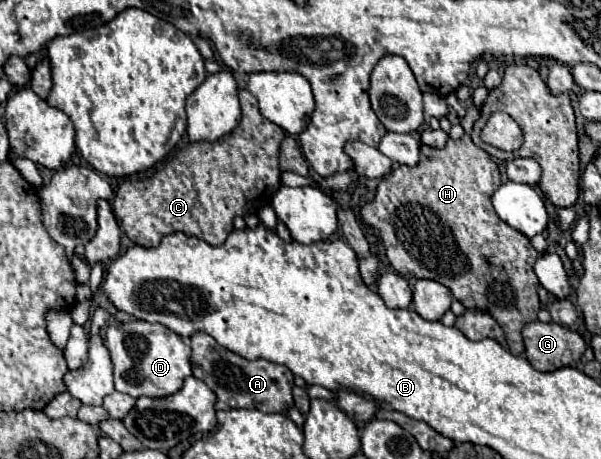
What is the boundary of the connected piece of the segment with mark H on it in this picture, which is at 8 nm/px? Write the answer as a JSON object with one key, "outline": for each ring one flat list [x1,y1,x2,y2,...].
{"outline":[[475,106,467,110,461,120,465,134,459,140,449,140,445,148,421,146,421,160,417,166,393,168,391,174,381,180,375,200,361,208,361,218,381,236,385,254,401,276,415,276,419,280,427,278,447,286,453,292,453,298,467,310,487,312,497,320,513,354,525,354,521,330,525,324,537,320,541,308,537,298,539,280,533,272,533,264,541,252,537,252,521,232,507,226,493,210,491,194,499,188,501,174,491,156,471,142,471,130,479,114,481,110]]}

